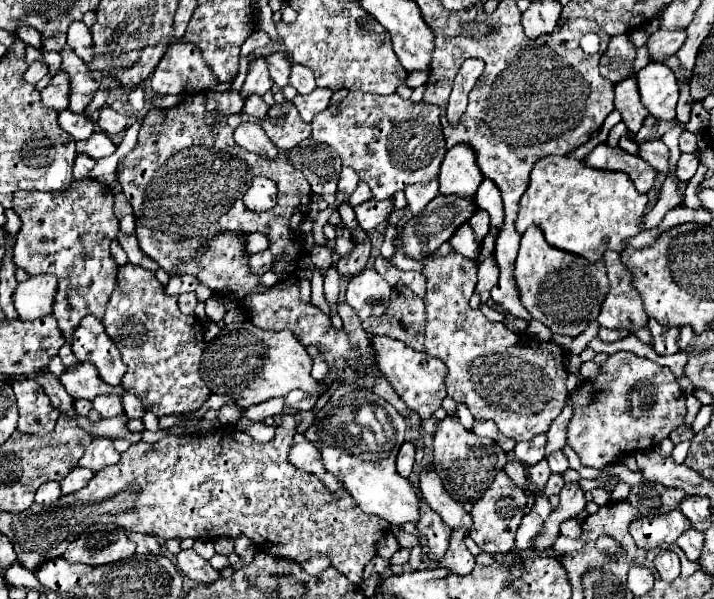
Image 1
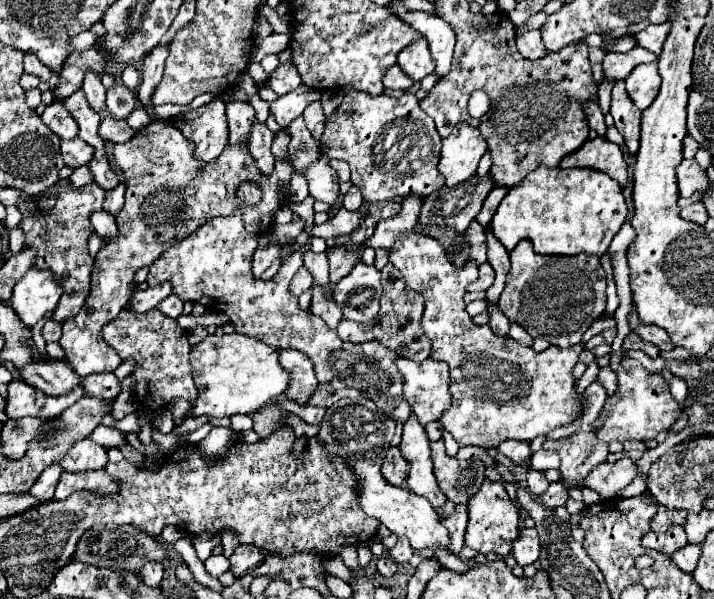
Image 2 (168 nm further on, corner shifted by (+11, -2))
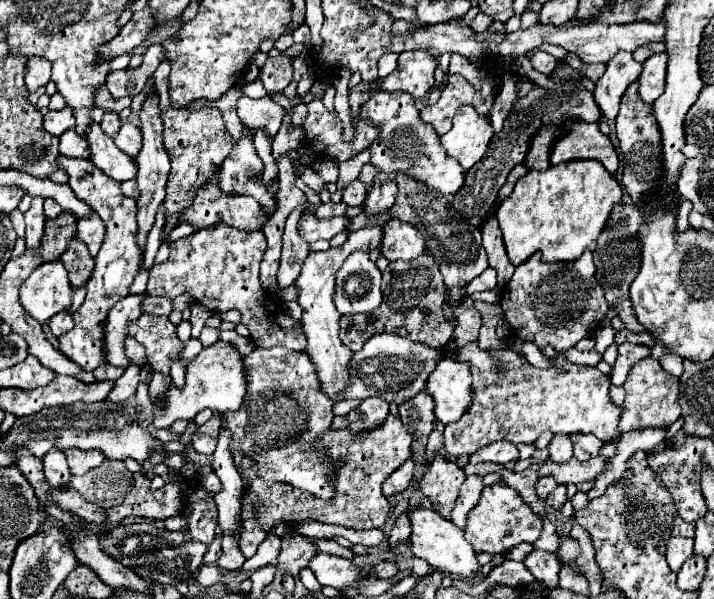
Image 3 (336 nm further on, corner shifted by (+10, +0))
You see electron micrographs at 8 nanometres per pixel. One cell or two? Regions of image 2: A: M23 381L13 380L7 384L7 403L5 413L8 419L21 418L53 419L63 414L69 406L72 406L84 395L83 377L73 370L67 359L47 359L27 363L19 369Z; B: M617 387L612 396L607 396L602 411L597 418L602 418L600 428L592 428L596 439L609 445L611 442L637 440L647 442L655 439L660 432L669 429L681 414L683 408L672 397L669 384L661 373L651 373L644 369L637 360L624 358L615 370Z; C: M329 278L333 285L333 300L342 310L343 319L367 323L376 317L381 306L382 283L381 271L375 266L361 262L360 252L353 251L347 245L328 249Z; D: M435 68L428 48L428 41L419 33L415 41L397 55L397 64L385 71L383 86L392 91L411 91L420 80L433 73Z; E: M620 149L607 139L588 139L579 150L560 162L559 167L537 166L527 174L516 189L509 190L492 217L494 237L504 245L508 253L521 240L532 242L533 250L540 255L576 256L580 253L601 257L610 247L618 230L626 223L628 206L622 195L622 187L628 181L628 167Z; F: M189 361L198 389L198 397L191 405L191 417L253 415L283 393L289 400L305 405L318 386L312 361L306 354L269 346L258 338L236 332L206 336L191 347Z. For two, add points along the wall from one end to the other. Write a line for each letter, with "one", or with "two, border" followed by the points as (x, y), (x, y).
A: two, border (22, 381), (52, 396), (62, 395), (77, 385), (81, 385)
B: one
C: two, border (359, 259), (351, 267), (351, 270), (333, 285)
D: two, border (397, 63), (406, 74), (414, 85)
E: two, border (558, 167), (590, 167), (598, 169), (607, 173), (621, 187)
F: two, border (280, 348), (278, 361), (290, 374), (288, 385), (284, 392)

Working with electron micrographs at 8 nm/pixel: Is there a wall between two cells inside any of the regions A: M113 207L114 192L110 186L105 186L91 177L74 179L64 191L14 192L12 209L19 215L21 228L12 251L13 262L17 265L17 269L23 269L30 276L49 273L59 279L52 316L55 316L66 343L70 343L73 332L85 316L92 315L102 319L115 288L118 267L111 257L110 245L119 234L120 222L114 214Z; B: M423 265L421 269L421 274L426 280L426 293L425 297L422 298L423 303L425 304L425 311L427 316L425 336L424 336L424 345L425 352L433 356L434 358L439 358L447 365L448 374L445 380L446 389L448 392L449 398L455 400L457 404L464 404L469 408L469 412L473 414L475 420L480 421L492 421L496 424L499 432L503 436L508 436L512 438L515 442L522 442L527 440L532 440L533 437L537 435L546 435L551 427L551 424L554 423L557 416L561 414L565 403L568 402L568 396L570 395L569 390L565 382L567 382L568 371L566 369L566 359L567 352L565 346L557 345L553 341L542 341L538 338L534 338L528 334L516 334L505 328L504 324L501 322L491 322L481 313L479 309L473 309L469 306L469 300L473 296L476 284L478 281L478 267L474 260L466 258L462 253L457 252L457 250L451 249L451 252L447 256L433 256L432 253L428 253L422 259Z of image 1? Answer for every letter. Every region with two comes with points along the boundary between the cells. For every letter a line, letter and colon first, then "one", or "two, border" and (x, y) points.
A: one
B: one

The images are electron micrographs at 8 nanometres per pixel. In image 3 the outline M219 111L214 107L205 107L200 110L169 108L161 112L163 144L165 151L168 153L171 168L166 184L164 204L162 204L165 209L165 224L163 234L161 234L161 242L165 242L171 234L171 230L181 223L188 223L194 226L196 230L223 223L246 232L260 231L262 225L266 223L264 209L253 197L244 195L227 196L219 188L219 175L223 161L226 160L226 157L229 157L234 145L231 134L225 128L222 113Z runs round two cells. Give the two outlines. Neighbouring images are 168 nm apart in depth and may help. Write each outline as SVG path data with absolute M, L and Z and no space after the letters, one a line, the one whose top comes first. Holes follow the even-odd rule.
M169 108L161 112L163 124L163 144L170 159L170 174L164 198L165 224L161 242L165 242L175 226L181 222L181 213L194 202L194 195L201 190L213 174L221 171L223 161L229 157L234 142L223 122L222 113L217 108L200 110Z
M220 172L213 174L213 177L209 178L201 190L194 195L193 204L181 213L181 222L194 226L196 230L223 223L246 232L260 231L262 225L266 223L262 206L251 196L227 196L221 192L219 188L219 175Z

